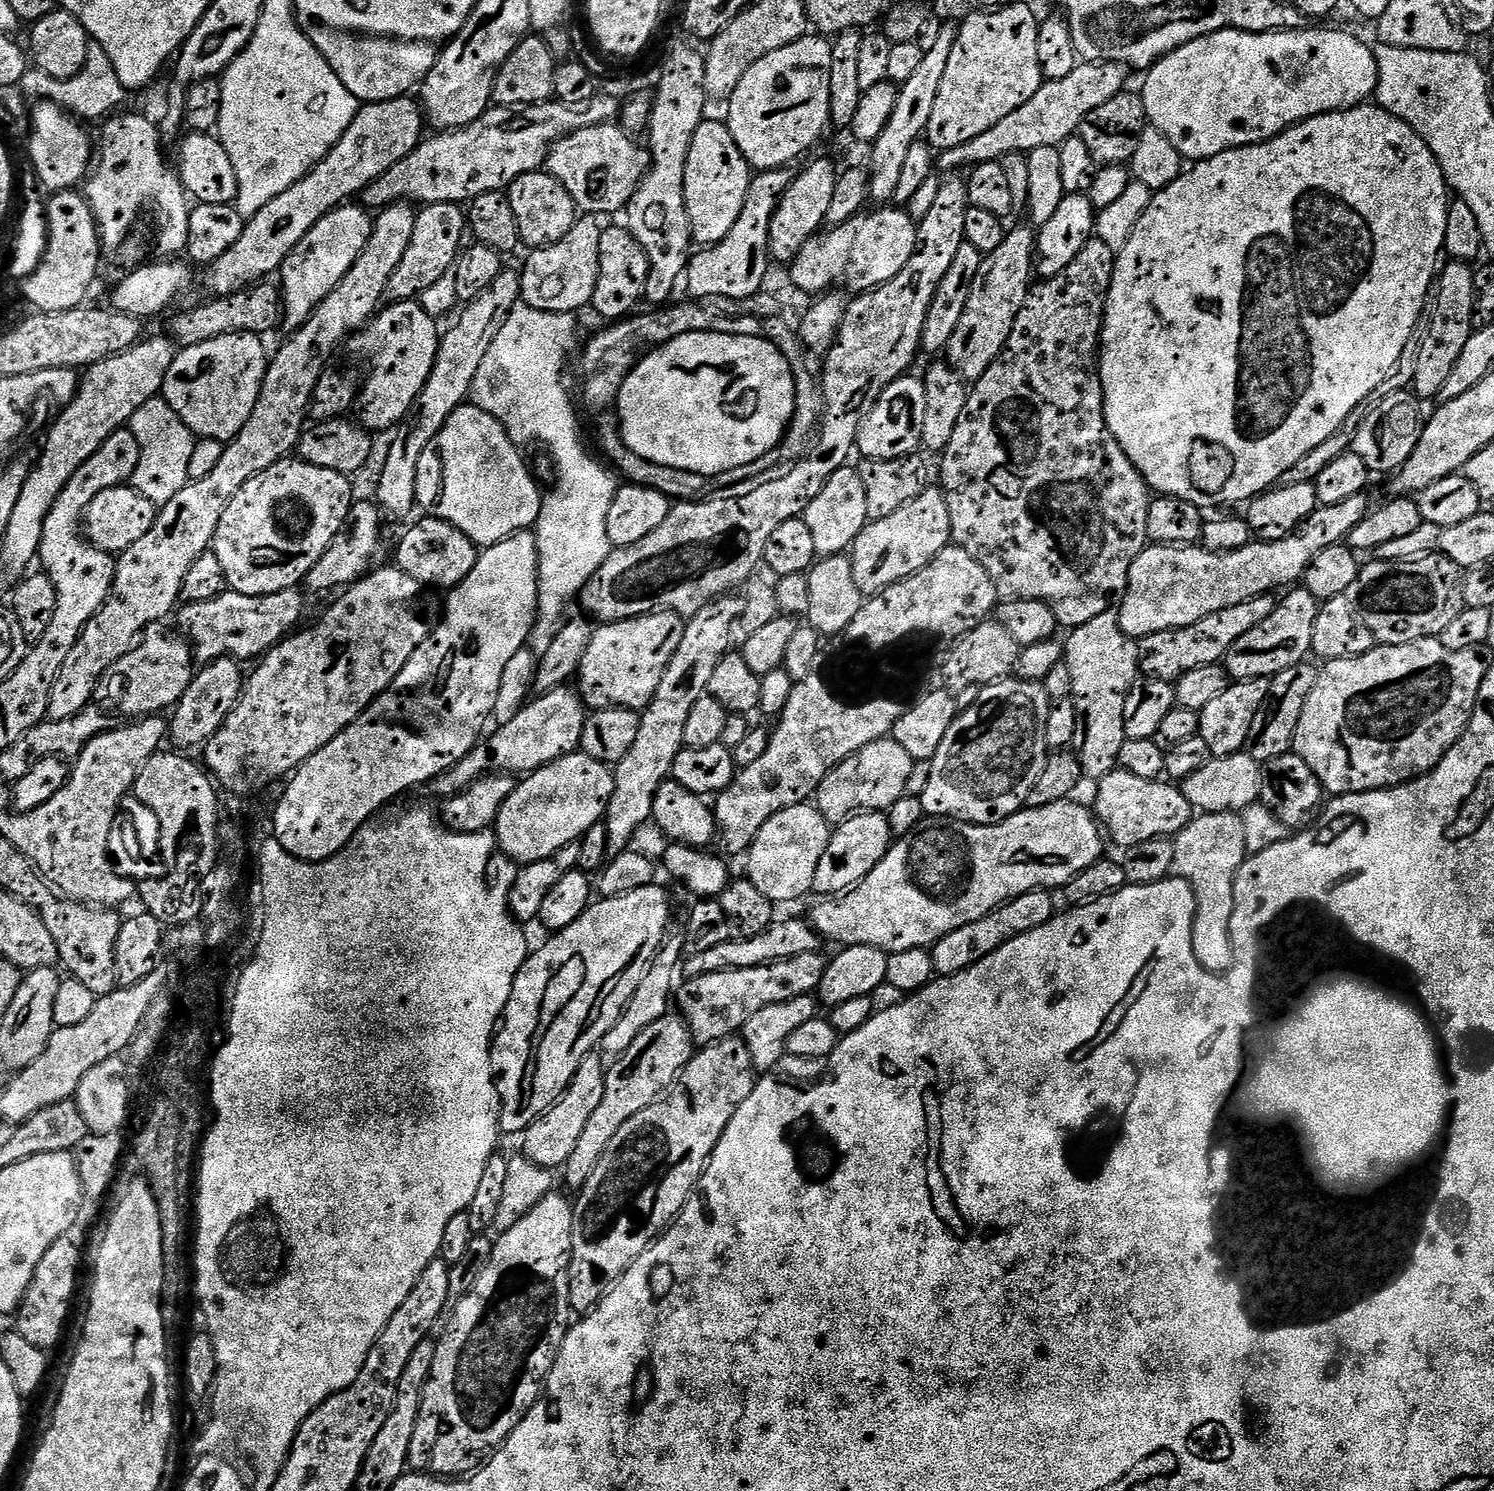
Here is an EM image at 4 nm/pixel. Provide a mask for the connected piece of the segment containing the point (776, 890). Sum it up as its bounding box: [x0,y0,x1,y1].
[748,802,833,904]

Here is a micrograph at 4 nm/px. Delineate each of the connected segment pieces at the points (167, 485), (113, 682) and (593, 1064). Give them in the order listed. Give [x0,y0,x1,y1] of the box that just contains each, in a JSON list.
[[130,398,197,505],[102,623,194,718],[522,1055,606,1170]]

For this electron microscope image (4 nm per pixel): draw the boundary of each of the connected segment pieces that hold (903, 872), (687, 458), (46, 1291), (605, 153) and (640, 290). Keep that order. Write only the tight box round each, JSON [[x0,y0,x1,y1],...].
[[810,800,1106,954],[615,330,796,478],[18,1237,80,1350],[546,123,652,218],[590,227,650,322]]

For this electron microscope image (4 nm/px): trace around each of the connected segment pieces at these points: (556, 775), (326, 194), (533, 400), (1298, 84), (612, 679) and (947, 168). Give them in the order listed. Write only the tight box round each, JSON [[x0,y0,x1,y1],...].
[[496,751,613,866],[207,96,426,298],[470,302,617,654],[1142,26,1379,162],[578,612,685,710],[938,63,1126,174]]

